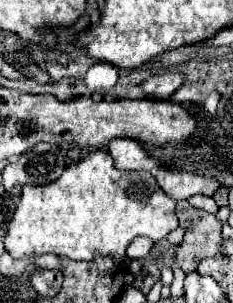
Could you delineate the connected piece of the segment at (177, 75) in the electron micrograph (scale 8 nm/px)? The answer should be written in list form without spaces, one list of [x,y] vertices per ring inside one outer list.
[[[171,71],[171,73],[149,77],[147,81],[141,83],[141,87],[147,95],[159,97],[159,99],[169,99],[183,83],[185,83],[185,75],[181,71]]]

